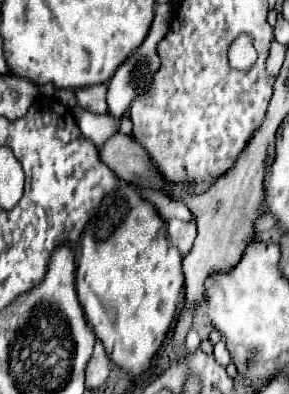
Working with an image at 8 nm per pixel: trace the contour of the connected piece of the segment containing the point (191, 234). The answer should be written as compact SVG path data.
M168 220L168 238L172 244L180 250L182 256L186 256L192 248L192 242L196 238L196 226L194 222L184 222L184 220Z

